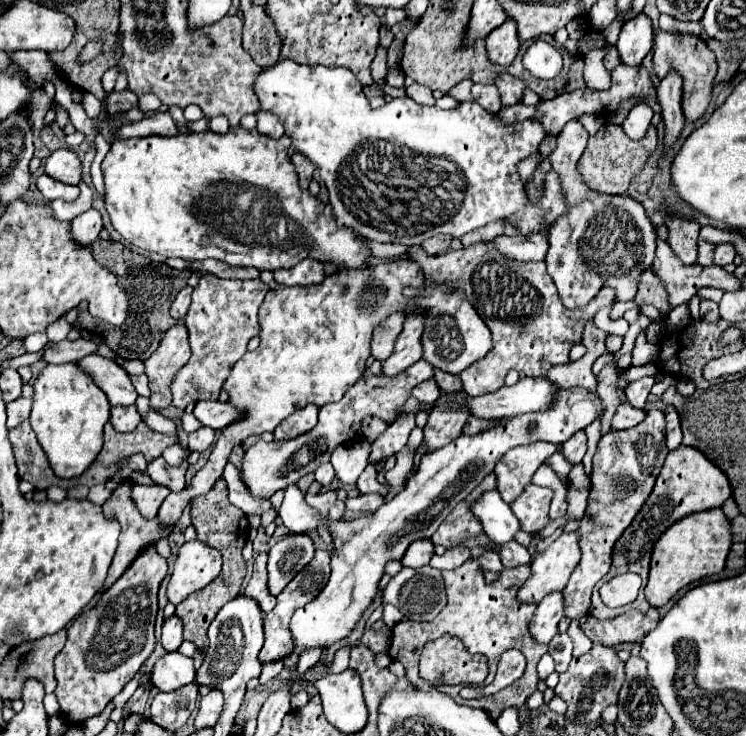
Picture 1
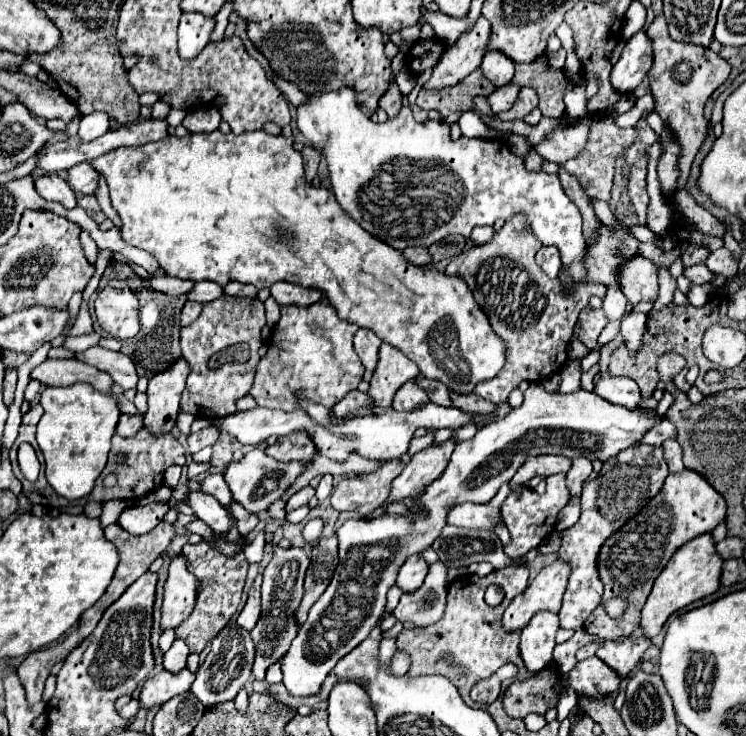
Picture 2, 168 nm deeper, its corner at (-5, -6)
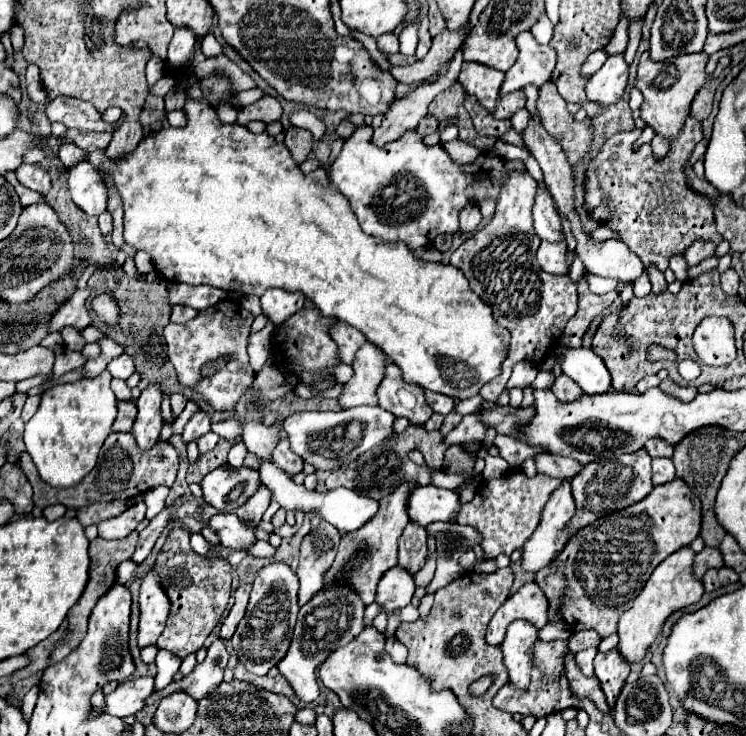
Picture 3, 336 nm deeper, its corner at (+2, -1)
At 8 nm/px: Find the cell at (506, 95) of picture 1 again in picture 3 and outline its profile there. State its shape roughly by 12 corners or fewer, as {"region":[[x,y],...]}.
{"region":[[523,90],[501,96],[493,116],[511,118],[525,108]]}

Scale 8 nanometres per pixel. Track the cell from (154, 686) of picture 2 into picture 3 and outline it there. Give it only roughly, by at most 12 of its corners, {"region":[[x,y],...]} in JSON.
{"region":[[155,678],[119,684],[105,696],[107,714],[125,718],[143,710]]}

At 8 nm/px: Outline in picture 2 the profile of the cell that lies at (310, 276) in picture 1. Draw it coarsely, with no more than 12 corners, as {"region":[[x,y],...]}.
{"region":[[292,283],[270,287],[278,305],[308,307],[322,295]]}

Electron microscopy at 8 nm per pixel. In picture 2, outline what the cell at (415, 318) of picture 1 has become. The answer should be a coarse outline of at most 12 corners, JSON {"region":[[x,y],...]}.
{"region":[[382,343],[368,397],[388,407],[418,367],[404,353]]}

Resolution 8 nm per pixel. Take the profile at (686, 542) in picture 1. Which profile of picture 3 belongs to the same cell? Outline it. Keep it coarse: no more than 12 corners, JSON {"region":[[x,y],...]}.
{"region":[[695,552],[667,556],[619,618],[627,662],[643,660],[669,614],[701,600]]}

